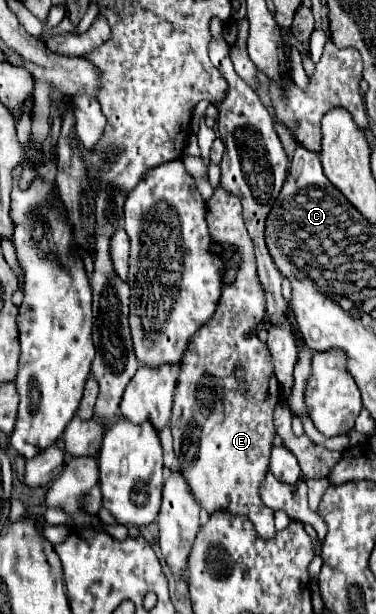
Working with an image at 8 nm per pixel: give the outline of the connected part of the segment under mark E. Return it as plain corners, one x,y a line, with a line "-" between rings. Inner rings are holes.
219,184
207,200
205,220
211,240
227,244
241,254
241,266
235,280
223,288
213,318
197,330
185,348
171,416
173,446
179,458
179,470
187,478
197,502
209,514
215,510
245,514
257,534
271,540
277,530
273,526
273,512
261,500
261,484
267,476
273,438
277,436
273,412
281,400
281,388
275,376
273,356
259,338
259,328
267,312
265,290
257,274
255,248
243,222
239,196
-
237,364
245,370
249,398
241,396
233,378

